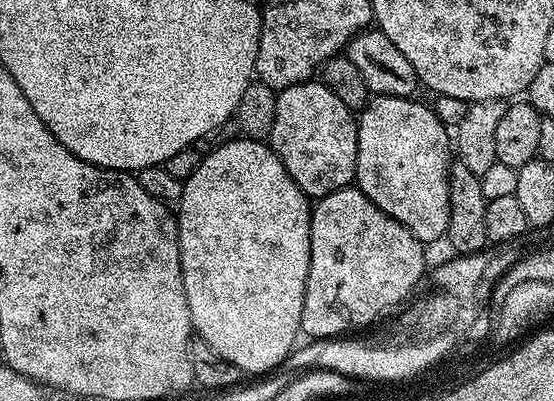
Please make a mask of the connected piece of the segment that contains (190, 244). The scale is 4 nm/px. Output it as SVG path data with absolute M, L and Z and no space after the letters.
M238 137L227 145L217 147L210 155L202 158L201 164L191 173L189 179L184 180L181 189L181 202L176 204L177 236L179 237L179 253L181 254L181 272L183 273L183 289L187 293L187 305L191 309L193 330L206 343L219 353L231 365L235 365L241 372L261 377L264 371L272 367L281 367L293 351L298 342L297 335L301 331L303 317L303 297L309 276L309 262L311 261L311 200L295 185L295 181L287 173L283 161L269 146L268 142L260 139L246 139Z

